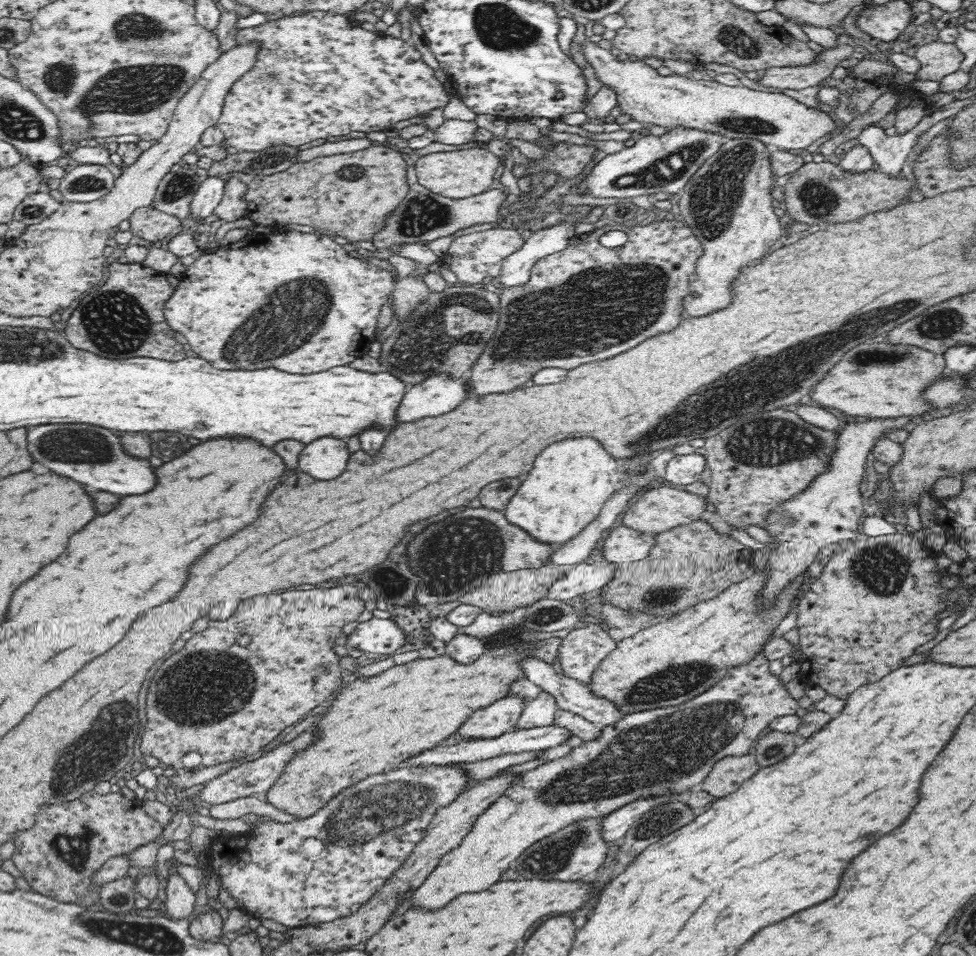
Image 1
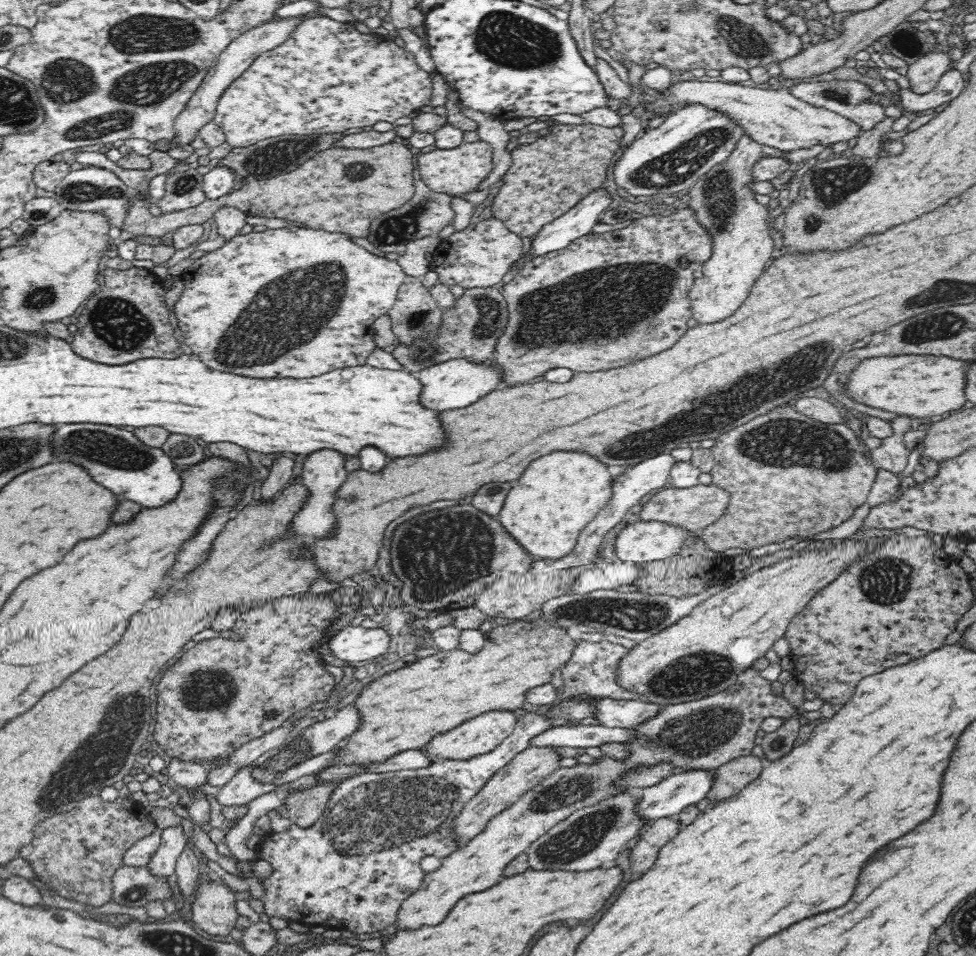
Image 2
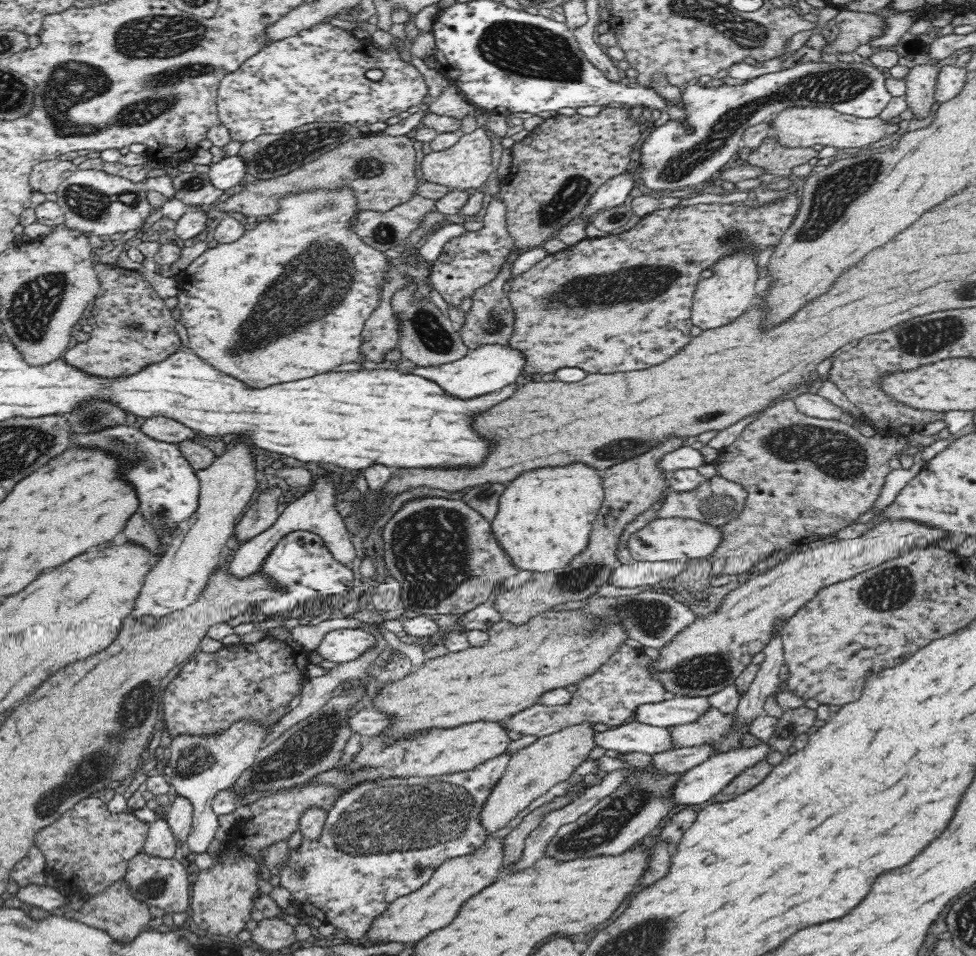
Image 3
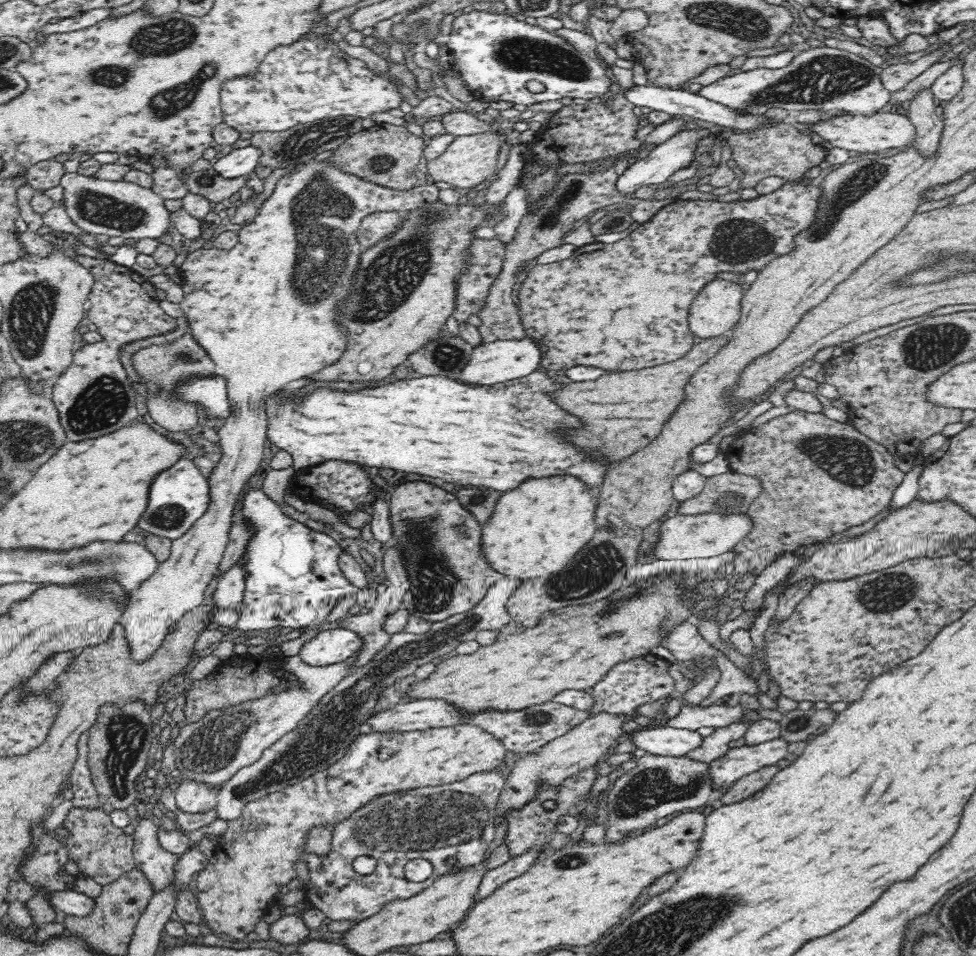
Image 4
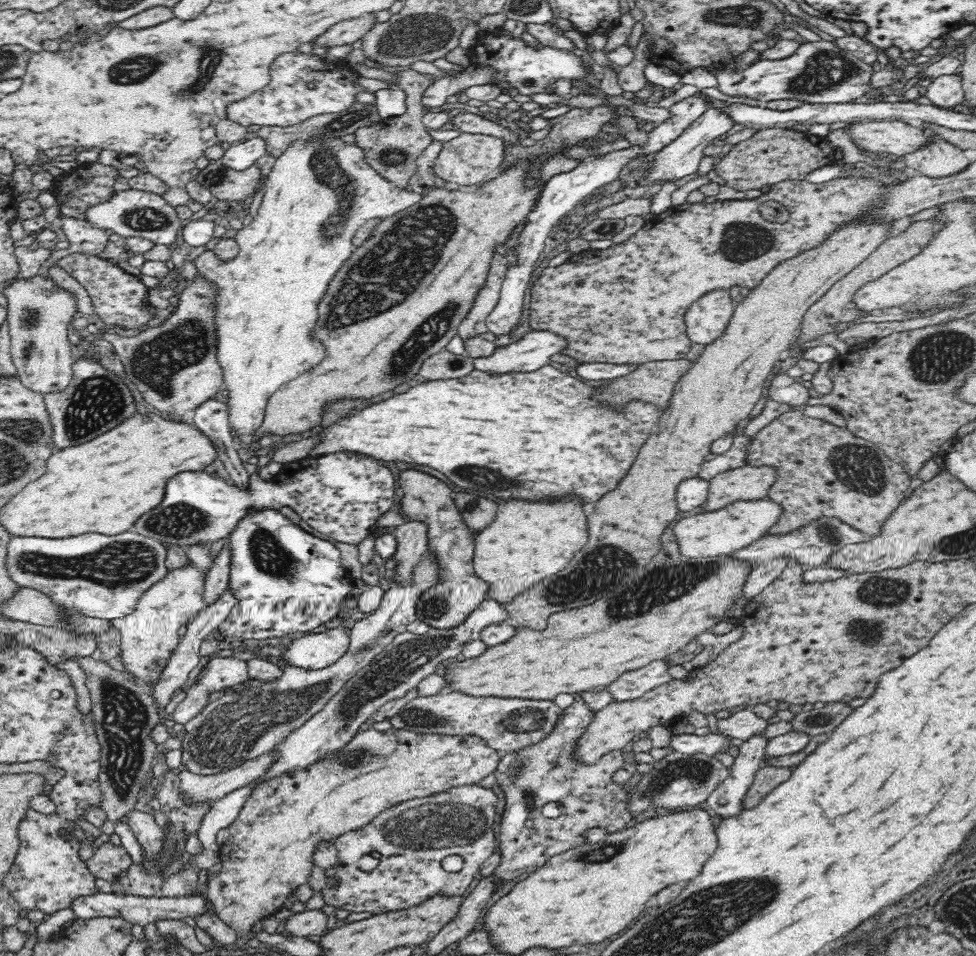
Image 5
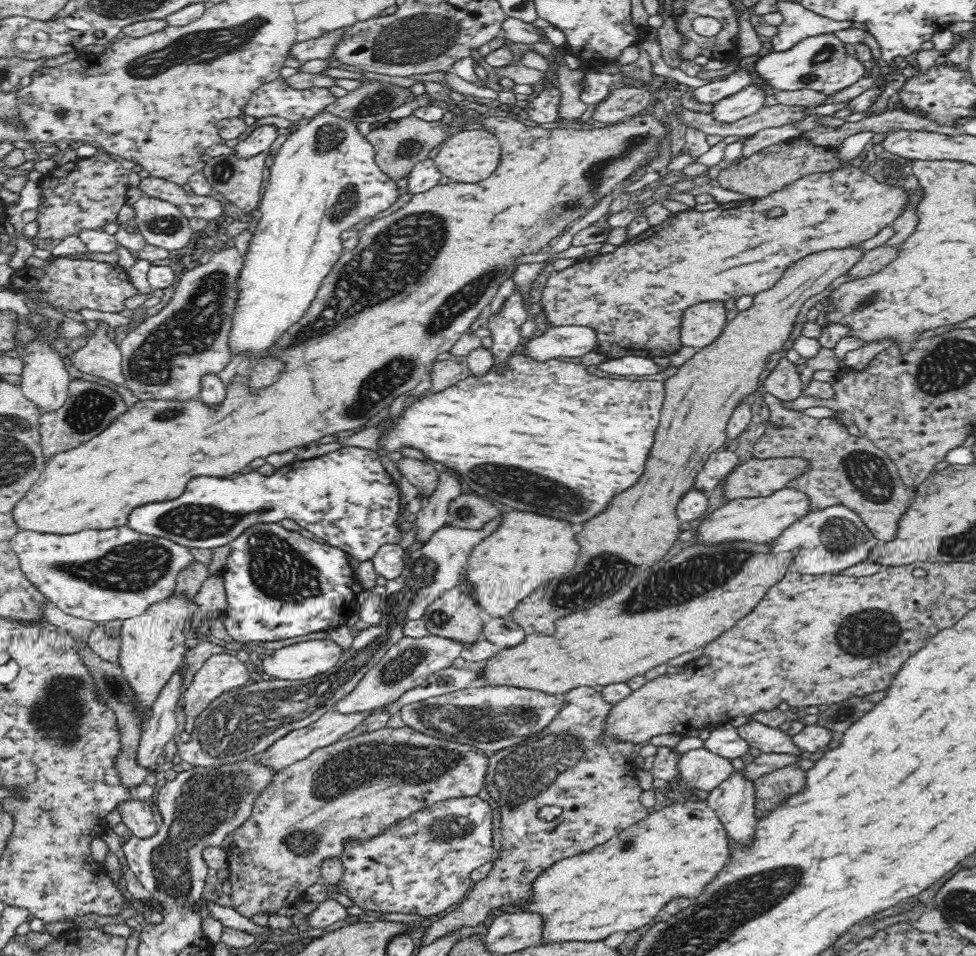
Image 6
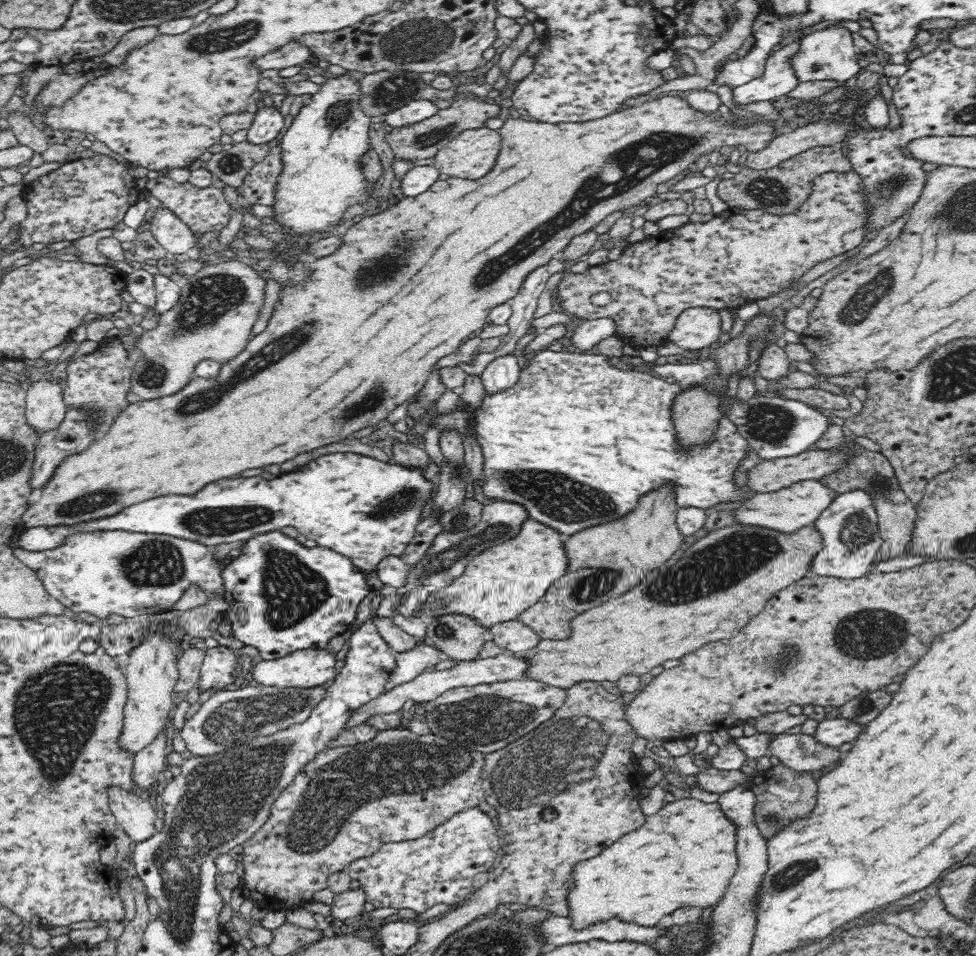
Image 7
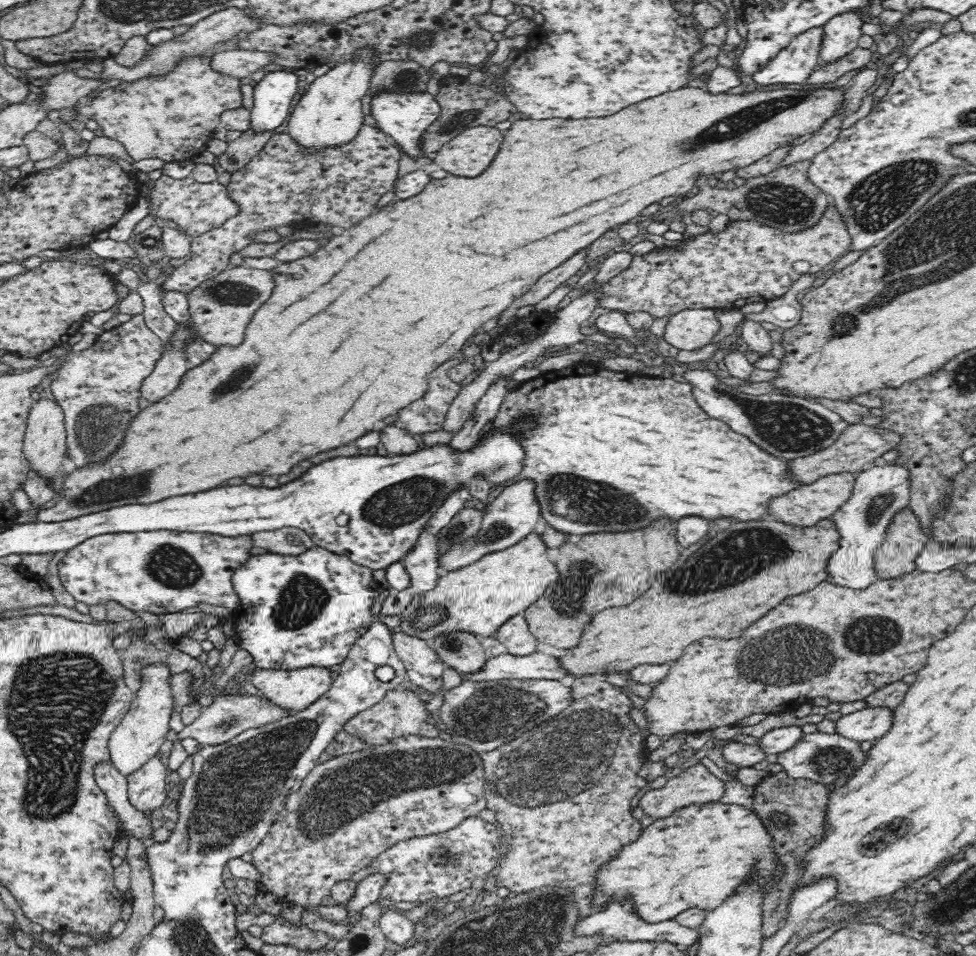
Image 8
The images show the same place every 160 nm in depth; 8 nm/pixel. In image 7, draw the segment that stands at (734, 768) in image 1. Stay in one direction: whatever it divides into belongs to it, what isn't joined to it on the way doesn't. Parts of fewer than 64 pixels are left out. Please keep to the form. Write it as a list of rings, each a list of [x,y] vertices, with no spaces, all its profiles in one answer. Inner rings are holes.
[[[783,763],[755,774],[748,786],[757,798],[754,809],[756,825],[765,839],[770,839],[780,828],[790,824],[790,820],[810,814],[816,804],[817,784],[812,775],[788,768]]]

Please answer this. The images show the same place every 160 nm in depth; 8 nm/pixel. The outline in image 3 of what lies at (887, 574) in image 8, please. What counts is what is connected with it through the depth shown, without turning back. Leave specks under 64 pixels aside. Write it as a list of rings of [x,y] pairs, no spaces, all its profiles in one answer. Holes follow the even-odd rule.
[[[780,399],[775,403],[775,406],[762,411],[757,418],[754,418],[753,421],[745,426],[732,444],[719,450],[716,460],[713,462],[714,469],[716,469],[719,478],[724,478],[730,482],[740,484],[746,489],[746,502],[744,508],[742,508],[742,512],[739,512],[738,516],[732,518],[730,522],[726,522],[726,524],[722,524],[722,526],[718,527],[722,536],[720,536],[720,544],[718,544],[716,550],[712,552],[712,558],[726,558],[720,572],[722,579],[729,579],[734,574],[746,572],[748,569],[760,569],[762,560],[768,556],[768,554],[772,554],[772,552],[786,548],[802,548],[805,547],[808,542],[814,542],[814,540],[820,540],[823,537],[835,535],[843,528],[849,527],[861,514],[864,514],[868,508],[872,508],[872,504],[874,504],[874,500],[878,498],[878,494],[880,494],[880,490],[882,490],[882,485],[885,484],[886,476],[891,470],[889,462],[890,459],[895,456],[894,453],[909,447],[907,437],[903,437],[900,434],[884,436],[875,433],[872,437],[866,437],[862,435],[858,429],[840,421],[814,418],[801,414],[792,399]]]

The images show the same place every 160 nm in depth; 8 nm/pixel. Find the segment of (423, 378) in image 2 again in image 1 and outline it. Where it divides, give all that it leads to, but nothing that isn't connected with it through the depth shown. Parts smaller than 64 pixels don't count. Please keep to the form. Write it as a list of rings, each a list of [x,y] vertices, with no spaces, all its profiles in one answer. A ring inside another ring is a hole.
[[[444,374],[432,376],[432,378],[424,380],[421,384],[414,385],[408,389],[398,406],[398,418],[396,418],[396,420],[398,420],[398,422],[416,422],[416,420],[420,420],[420,418],[446,414],[446,412],[454,410],[454,408],[466,398],[466,385],[466,377],[452,380]]]

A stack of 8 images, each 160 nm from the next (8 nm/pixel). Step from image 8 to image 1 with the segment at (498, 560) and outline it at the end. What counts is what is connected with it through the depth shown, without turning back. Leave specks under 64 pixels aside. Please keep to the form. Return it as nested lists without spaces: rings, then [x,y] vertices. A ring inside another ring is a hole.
[[[564,438],[556,444],[550,444],[534,462],[530,476],[520,484],[518,494],[510,500],[506,508],[506,518],[516,526],[523,528],[532,538],[556,546],[568,542],[582,532],[602,510],[603,504],[619,491],[622,474],[618,471],[616,460],[602,448],[594,438]]]

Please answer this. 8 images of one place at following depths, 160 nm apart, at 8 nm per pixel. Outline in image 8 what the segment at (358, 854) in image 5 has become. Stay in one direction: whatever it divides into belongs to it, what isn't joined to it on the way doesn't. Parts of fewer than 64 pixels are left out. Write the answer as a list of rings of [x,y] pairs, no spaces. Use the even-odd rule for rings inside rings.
[[[478,815],[468,816],[460,825],[455,826],[450,831],[402,840],[394,844],[370,862],[369,872],[370,874],[380,873],[386,877],[386,884],[382,886],[380,894],[382,899],[424,904],[431,899],[442,899],[470,889],[476,878],[491,876],[502,858],[499,850],[501,837],[500,830],[494,824],[482,820]]]

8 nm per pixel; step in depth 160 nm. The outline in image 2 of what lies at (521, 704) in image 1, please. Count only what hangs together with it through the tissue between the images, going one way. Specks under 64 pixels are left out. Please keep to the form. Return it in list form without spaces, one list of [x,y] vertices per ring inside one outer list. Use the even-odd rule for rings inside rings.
[[[490,710],[466,720],[456,728],[441,735],[432,737],[432,740],[422,748],[433,758],[434,761],[441,760],[468,760],[472,756],[486,754],[502,742],[513,732],[517,723],[516,716],[512,710]]]

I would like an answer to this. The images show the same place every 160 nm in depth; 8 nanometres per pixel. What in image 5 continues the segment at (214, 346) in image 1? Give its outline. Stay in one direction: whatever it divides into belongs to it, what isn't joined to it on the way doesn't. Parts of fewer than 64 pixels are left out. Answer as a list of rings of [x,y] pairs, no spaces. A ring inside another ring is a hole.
[[[321,135],[320,138],[311,141],[296,141],[293,142],[281,154],[274,164],[272,171],[268,174],[265,182],[265,191],[262,203],[256,212],[251,222],[244,225],[242,229],[233,232],[235,241],[238,243],[239,252],[230,260],[220,260],[216,253],[209,246],[206,251],[198,255],[192,263],[196,267],[196,277],[206,279],[208,283],[212,283],[214,287],[214,302],[212,302],[212,313],[214,313],[214,332],[217,338],[217,362],[221,367],[223,373],[223,387],[227,390],[227,397],[223,400],[227,406],[228,412],[228,426],[230,432],[237,444],[244,444],[242,436],[254,436],[254,432],[262,426],[262,416],[264,416],[264,406],[268,404],[268,398],[286,382],[290,382],[290,378],[298,378],[300,374],[304,374],[306,370],[310,370],[312,366],[320,364],[326,358],[326,348],[322,346],[322,342],[318,342],[312,332],[318,320],[318,304],[322,300],[322,296],[326,294],[330,280],[336,276],[336,272],[342,268],[342,264],[350,258],[350,255],[356,250],[353,238],[357,234],[359,227],[366,224],[370,219],[386,218],[411,207],[413,204],[420,202],[425,193],[418,191],[410,191],[406,188],[398,188],[398,186],[391,183],[389,180],[378,175],[370,165],[366,164],[364,160],[364,151],[356,147],[356,145],[342,143],[340,138],[330,138],[326,135]],[[206,542],[184,546],[183,550],[186,562],[180,568],[169,569],[156,584],[146,588],[146,592],[138,598],[134,612],[111,622],[121,635],[119,656],[123,668],[130,676],[136,676],[137,682],[147,689],[159,680],[170,655],[181,641],[178,630],[206,606],[203,595],[205,574],[215,557]]]

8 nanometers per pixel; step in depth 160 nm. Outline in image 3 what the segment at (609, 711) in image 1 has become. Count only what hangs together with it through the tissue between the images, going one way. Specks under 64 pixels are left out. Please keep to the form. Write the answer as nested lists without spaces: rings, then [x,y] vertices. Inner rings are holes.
[[[666,697],[662,702],[642,704],[632,710],[633,720],[655,727],[668,728],[698,720],[706,708],[710,708],[707,697]]]

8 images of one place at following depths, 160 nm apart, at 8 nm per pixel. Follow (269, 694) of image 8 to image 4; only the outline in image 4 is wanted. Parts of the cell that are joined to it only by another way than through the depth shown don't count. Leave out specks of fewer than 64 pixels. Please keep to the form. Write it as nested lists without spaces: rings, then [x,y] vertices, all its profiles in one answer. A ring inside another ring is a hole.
[[[336,627],[321,631],[304,643],[299,655],[310,666],[330,666],[347,661],[362,646],[363,639],[358,633]]]

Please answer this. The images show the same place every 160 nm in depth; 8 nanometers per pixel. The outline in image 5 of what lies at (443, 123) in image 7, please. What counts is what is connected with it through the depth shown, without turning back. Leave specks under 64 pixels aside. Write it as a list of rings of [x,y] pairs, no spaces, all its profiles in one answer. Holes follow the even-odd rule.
[[[406,69],[396,72],[398,76],[397,88],[410,92],[406,99],[406,112],[402,116],[380,120],[375,125],[363,126],[354,131],[356,147],[364,151],[364,160],[378,175],[389,180],[398,188],[406,188],[410,178],[418,174],[417,158],[422,150],[433,141],[432,136],[426,132],[427,126],[423,123],[426,111],[422,109],[419,92],[428,88],[438,77],[420,73],[414,69]]]

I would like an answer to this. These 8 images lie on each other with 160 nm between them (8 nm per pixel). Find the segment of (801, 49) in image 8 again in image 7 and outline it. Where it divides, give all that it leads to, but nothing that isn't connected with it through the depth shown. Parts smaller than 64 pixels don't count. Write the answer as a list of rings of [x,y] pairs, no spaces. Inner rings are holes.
[[[798,40],[783,43],[766,60],[764,74],[746,84],[732,89],[736,106],[745,106],[760,101],[771,101],[794,90],[800,82],[790,67],[790,56],[798,52]]]

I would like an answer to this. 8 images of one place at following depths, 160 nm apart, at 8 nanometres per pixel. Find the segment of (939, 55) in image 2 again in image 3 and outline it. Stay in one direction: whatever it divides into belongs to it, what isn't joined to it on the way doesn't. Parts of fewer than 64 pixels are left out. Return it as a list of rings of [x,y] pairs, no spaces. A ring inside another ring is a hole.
[[[916,64],[908,70],[905,99],[916,118],[926,118],[931,114],[938,71],[935,64]]]

